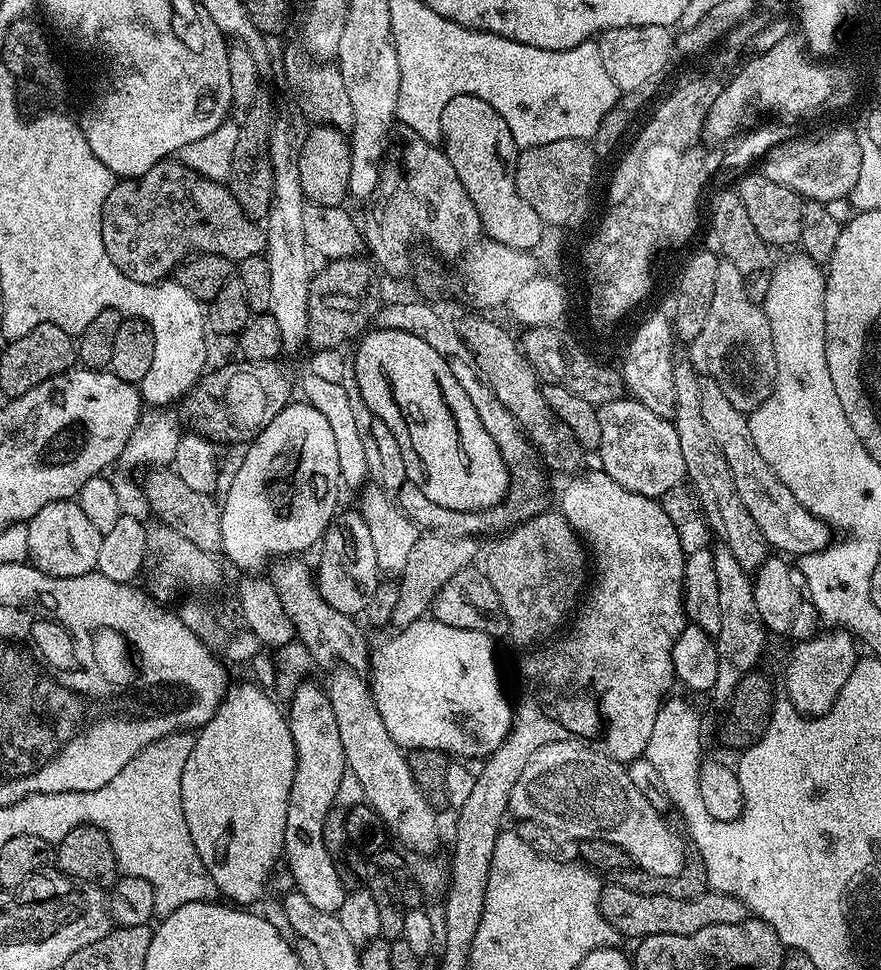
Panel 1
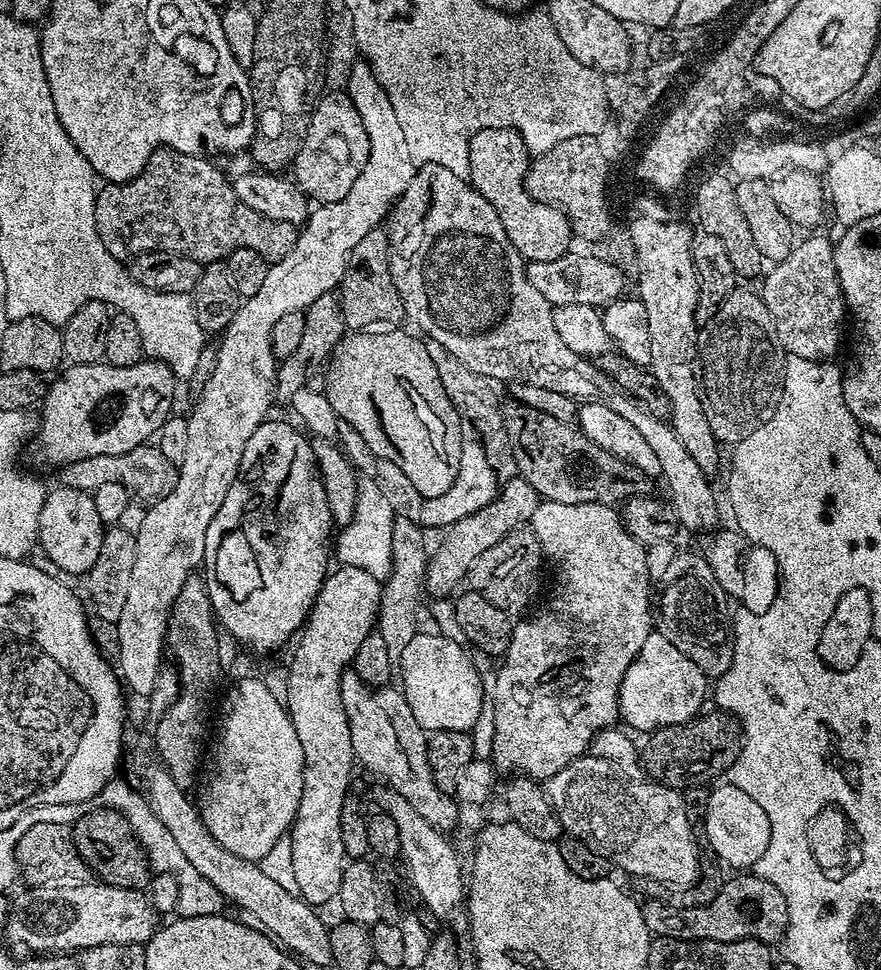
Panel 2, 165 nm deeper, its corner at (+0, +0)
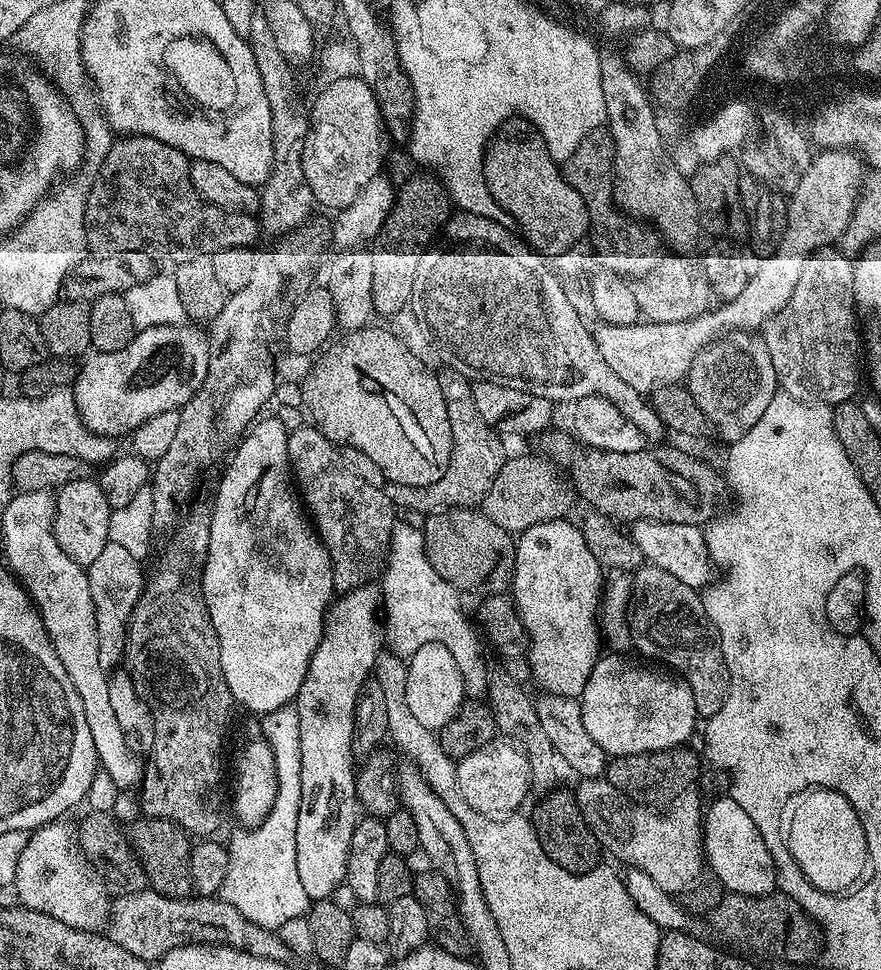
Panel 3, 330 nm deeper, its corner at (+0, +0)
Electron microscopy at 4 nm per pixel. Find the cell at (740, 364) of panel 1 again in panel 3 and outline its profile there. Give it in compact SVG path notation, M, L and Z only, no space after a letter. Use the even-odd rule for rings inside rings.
M752 330L729 332L704 347L694 358L686 381L688 393L706 414L709 425L725 442L746 434L766 411L778 391L773 363L763 335Z

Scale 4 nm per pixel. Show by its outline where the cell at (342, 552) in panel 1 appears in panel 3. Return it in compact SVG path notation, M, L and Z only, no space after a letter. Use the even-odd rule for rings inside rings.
M371 583L343 593L326 613L324 633L318 642L318 650L314 650L310 658L310 666L302 682L302 690L298 690L294 701L298 714L300 749L302 750L302 802L298 806L298 830L296 831L298 882L302 882L302 887L306 889L309 901L312 902L335 897L337 895L335 892L342 888L346 881L350 838L354 834L354 826L358 819L356 798L358 768L352 754L356 695L373 675L376 660L385 644L381 589L375 583Z

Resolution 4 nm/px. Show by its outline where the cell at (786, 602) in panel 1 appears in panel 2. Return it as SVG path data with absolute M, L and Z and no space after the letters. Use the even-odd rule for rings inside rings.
M739 530L717 531L712 545L706 551L706 559L714 570L714 578L722 586L724 595L733 601L740 600L745 613L759 614L772 605L778 594L780 567L773 554L763 546L754 545Z

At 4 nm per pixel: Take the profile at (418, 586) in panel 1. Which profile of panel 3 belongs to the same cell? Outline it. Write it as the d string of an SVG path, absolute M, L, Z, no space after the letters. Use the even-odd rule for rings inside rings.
M520 456L517 460L505 459L483 500L482 514L490 518L490 522L513 534L525 532L530 526L547 520L565 519L572 508L574 489L567 479L559 480L552 473L553 465L547 459L544 460L535 460L532 456Z

